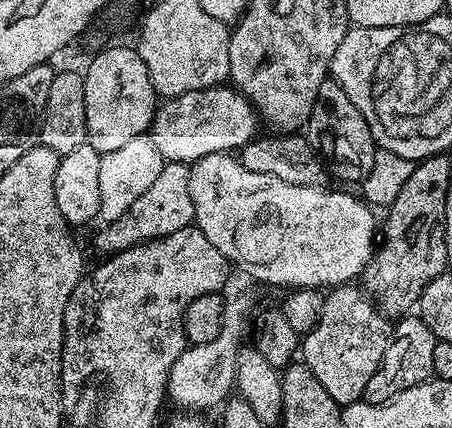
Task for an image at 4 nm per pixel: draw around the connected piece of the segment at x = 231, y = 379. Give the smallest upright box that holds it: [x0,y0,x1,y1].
[167,302,249,412]

